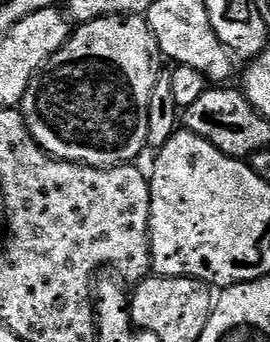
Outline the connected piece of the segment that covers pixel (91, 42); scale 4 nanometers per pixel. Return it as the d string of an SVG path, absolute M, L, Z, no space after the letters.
M109 16L108 18L93 20L87 24L79 24L71 31L70 39L66 41L66 45L50 59L44 71L35 76L34 81L28 86L20 105L22 117L26 120L26 125L34 141L56 160L67 160L70 164L87 164L90 168L116 168L119 164L137 161L137 156L141 152L147 151L148 102L152 102L152 90L156 90L158 85L160 79L158 67L161 64L164 64L164 57L158 48L152 30L142 16Z

